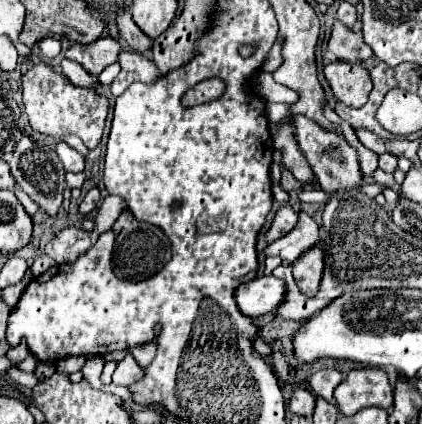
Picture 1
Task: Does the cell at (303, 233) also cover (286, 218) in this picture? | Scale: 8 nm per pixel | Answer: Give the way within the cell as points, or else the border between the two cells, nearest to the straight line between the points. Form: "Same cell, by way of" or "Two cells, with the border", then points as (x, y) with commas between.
Two cells, with the border (269, 244), (288, 235), (297, 226), (299, 213)

